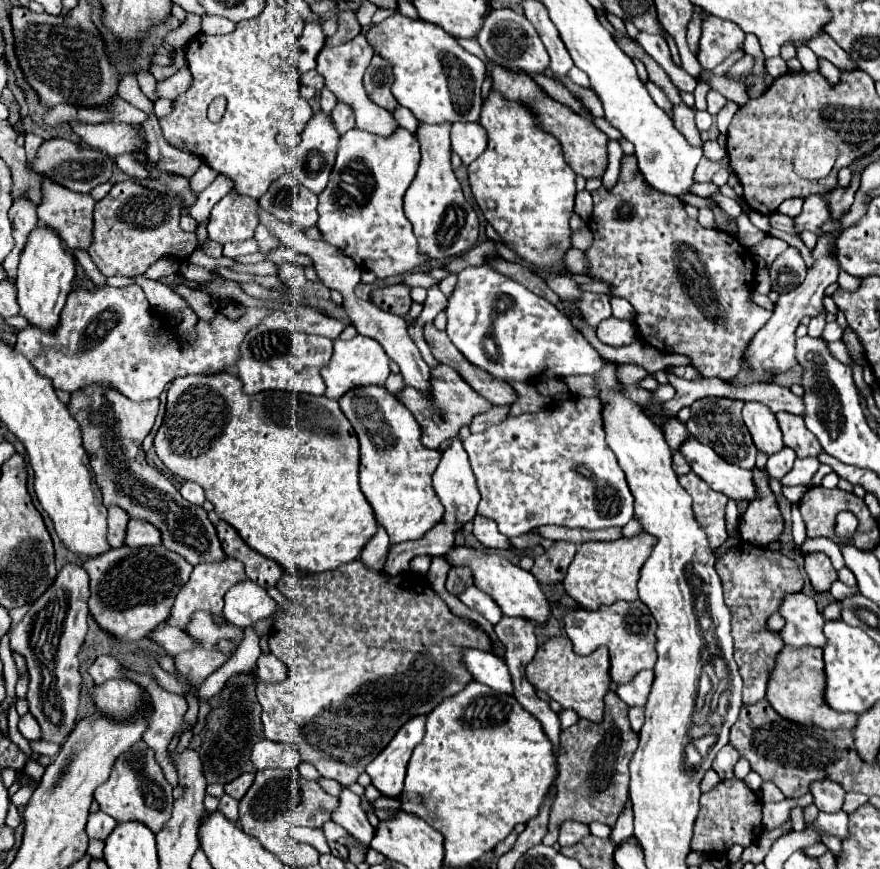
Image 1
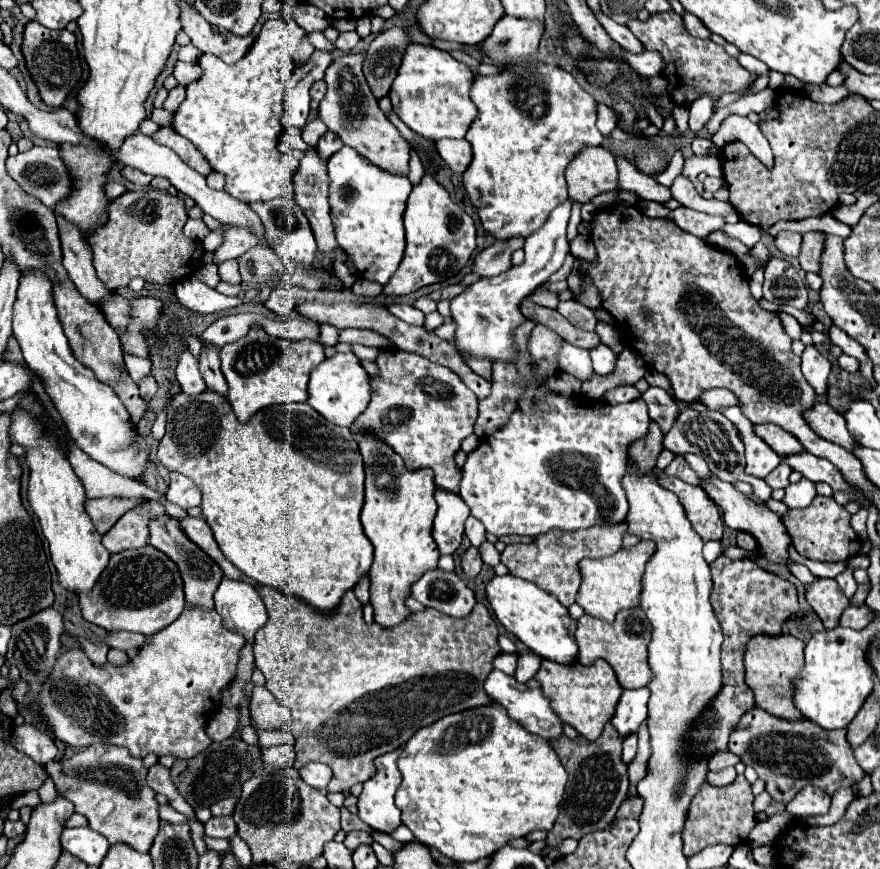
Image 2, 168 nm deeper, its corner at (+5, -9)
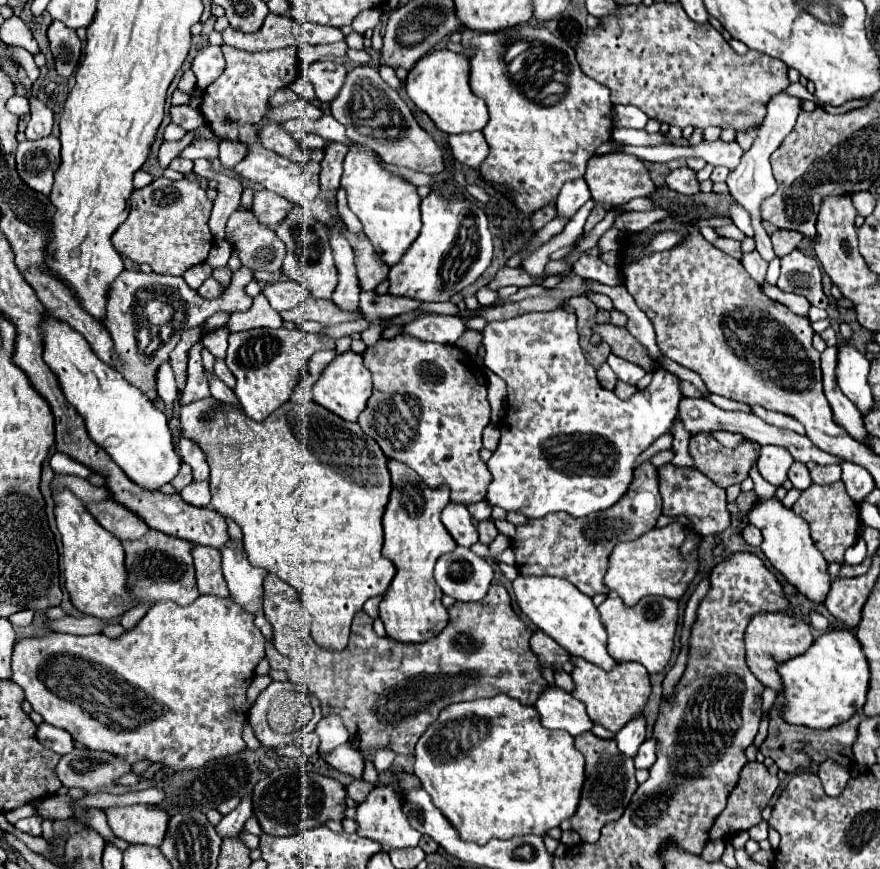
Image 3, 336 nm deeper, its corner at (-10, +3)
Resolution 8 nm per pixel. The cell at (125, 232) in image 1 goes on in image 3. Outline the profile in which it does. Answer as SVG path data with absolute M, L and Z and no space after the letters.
M158 178L132 194L132 210L124 224L114 232L114 248L136 264L150 264L158 274L182 276L188 268L202 264L212 248L208 228L212 202L196 180Z

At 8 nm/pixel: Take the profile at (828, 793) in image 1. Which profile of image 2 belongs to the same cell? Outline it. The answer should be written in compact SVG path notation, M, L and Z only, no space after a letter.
M805 786L795 796L795 800L787 806L787 810L799 818L801 816L823 816L829 812L829 804L831 804L831 798L821 788Z

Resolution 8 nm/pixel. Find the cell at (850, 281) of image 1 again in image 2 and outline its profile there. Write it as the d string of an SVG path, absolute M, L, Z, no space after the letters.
M807 232L803 234L803 246L801 246L801 268L805 272L819 272L821 270L821 256L825 250L825 232Z

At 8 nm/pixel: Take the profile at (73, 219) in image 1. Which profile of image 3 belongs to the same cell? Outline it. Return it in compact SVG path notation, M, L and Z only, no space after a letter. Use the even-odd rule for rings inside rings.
M240 268L232 274L232 282L228 290L214 300L202 298L196 290L192 290L184 278L178 276L166 276L166 274L142 274L136 270L124 270L110 294L108 294L108 306L106 306L106 330L112 332L114 340L114 352L118 356L118 362L112 364L116 372L122 374L122 378L136 386L148 400L156 404L158 392L156 392L156 372L160 364L168 360L170 350L178 344L182 330L194 328L204 324L212 314L216 312L244 312L252 306L252 296L246 294L244 286L252 280L252 270ZM148 330L150 332L150 346L138 348L138 332Z

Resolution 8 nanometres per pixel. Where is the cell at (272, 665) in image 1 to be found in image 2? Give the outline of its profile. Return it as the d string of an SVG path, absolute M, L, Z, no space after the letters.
M265 686L253 688L251 716L259 728L267 728L267 730L279 730L283 724L291 720L289 710L283 708Z

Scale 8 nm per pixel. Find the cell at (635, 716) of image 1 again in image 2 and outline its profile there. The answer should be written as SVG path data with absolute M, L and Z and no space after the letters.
M637 732L627 734L623 738L623 760L629 764L635 758L635 752L637 752Z

